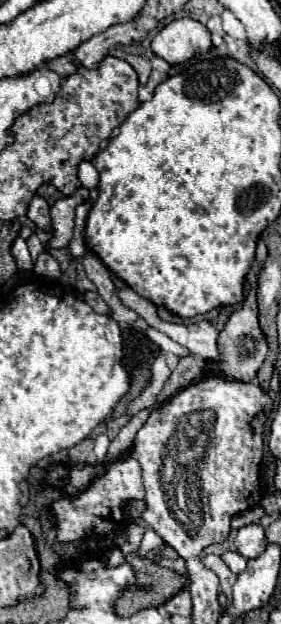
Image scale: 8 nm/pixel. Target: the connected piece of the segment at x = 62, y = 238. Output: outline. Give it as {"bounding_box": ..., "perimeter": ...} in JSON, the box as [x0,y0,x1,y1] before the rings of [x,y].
{"bounding_box":[48,187,88,249],"perimeter":[[[80,187],[72,195],[62,197],[52,205],[50,217],[52,217],[52,231],[54,233],[52,233],[48,247],[60,249],[70,243],[72,231],[74,231],[74,209],[76,209],[76,205],[84,203],[84,199],[88,199],[88,189]]]}

